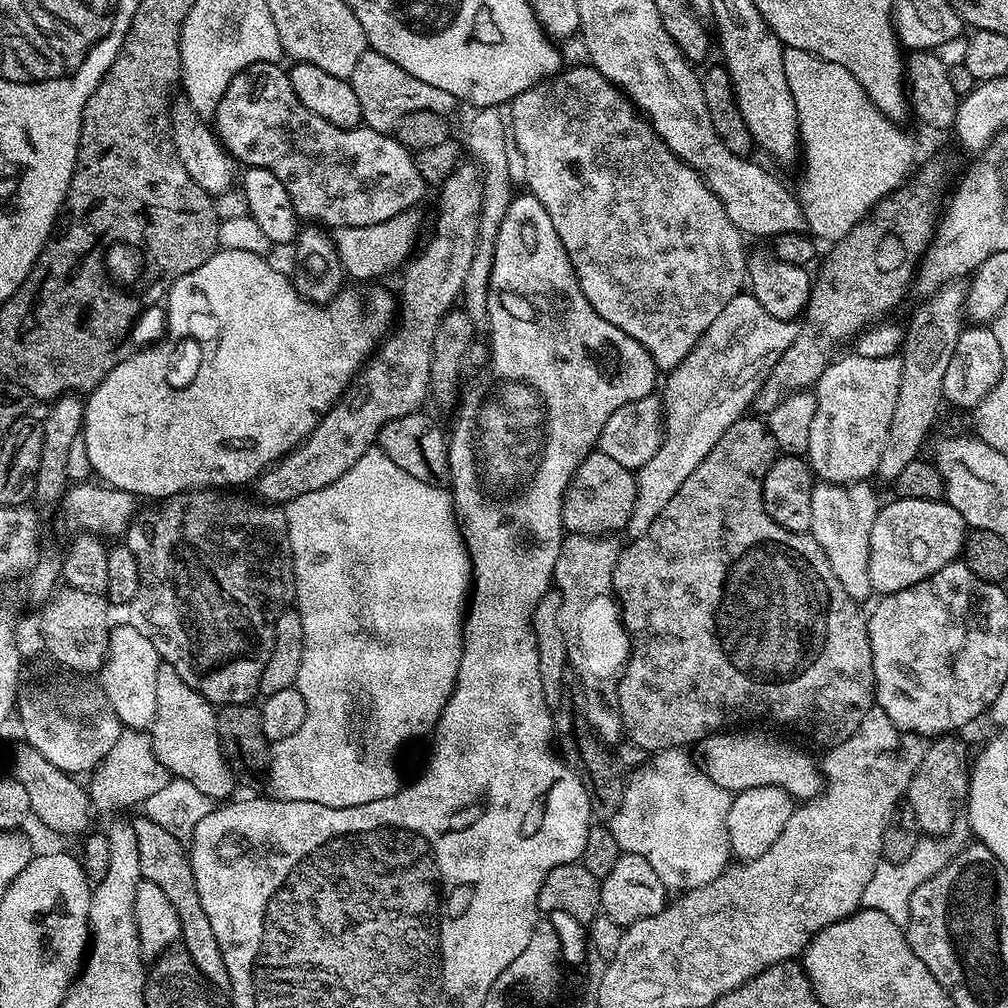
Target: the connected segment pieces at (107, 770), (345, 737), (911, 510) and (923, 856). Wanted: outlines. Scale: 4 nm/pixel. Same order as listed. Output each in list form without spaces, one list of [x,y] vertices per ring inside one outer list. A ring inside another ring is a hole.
[[[121,729],[118,741],[114,742],[109,753],[93,769],[88,781],[87,793],[89,803],[96,811],[114,810],[118,806],[136,806],[143,804],[146,798],[150,798],[156,791],[162,790],[166,782],[172,779],[170,772],[153,756],[151,747],[147,745],[135,729]]]
[[[369,450],[338,478],[338,482],[330,482],[330,486],[322,486],[322,490],[314,490],[310,494],[302,494],[298,498],[289,500],[284,508],[286,522],[288,523],[288,537],[292,547],[292,573],[296,576],[296,595],[294,597],[295,611],[299,612],[302,618],[302,666],[298,666],[298,678],[294,687],[300,691],[302,698],[306,702],[306,722],[290,734],[290,738],[282,738],[271,745],[270,755],[266,761],[268,768],[268,788],[271,799],[289,800],[290,802],[318,802],[322,806],[331,808],[345,808],[346,806],[362,806],[366,802],[378,802],[378,798],[386,798],[390,794],[400,791],[402,779],[400,780],[400,768],[396,765],[396,759],[400,756],[400,751],[411,742],[415,736],[420,736],[429,731],[432,725],[440,717],[440,711],[446,706],[446,702],[452,693],[452,687],[456,685],[458,678],[458,666],[462,662],[462,650],[464,649],[464,617],[466,615],[466,605],[470,599],[470,589],[472,587],[472,559],[468,557],[468,548],[464,544],[464,536],[460,532],[460,523],[456,521],[456,507],[452,504],[452,493],[447,487],[438,484],[427,484],[418,482],[418,478],[410,478],[406,470],[401,470],[386,458],[386,454],[379,450]]]
[[[892,498],[889,504],[885,503],[881,507],[880,512],[874,518],[874,530],[870,530],[870,582],[872,583],[873,593],[879,594],[880,596],[889,596],[898,590],[906,590],[910,586],[914,586],[918,582],[930,578],[938,570],[942,570],[942,566],[953,563],[963,553],[965,535],[966,525],[962,514],[958,514],[958,510],[954,510],[954,506],[950,506],[947,500],[943,498],[938,500],[905,500],[903,498]]]
[[[957,822],[953,824],[951,832],[939,838],[921,838],[914,846],[914,854],[906,858],[906,862],[889,864],[880,863],[870,874],[870,882],[866,882],[866,890],[862,890],[862,905],[870,910],[878,910],[890,918],[898,927],[907,929],[908,919],[910,918],[910,898],[914,890],[923,880],[927,880],[932,873],[942,870],[952,861],[954,856],[966,847],[970,840],[970,829],[967,823]]]

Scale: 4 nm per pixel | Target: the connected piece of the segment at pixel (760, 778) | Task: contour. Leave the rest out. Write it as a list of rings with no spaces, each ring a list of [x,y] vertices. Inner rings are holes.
[[[740,726],[735,730],[713,732],[700,741],[698,751],[704,773],[733,794],[754,786],[778,786],[786,790],[793,801],[803,802],[822,791],[822,772],[817,761],[815,764],[802,749],[795,748],[790,741],[772,732],[763,732],[760,726]]]

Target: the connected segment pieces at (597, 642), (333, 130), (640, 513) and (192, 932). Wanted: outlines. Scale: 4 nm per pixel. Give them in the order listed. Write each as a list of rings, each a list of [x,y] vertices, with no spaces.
[[[578,532],[565,535],[558,562],[554,562],[555,591],[560,593],[560,625],[568,647],[568,663],[580,675],[584,687],[584,712],[595,735],[605,745],[613,746],[624,736],[624,723],[618,706],[620,673],[628,662],[632,642],[624,629],[620,602],[612,590],[614,566],[620,557],[621,541],[615,535],[583,536]]]
[[[276,62],[252,64],[246,70],[239,72],[230,82],[230,86],[226,86],[222,102],[216,107],[214,131],[219,136],[225,150],[230,153],[233,161],[240,163],[241,160],[241,165],[270,170],[270,174],[274,174],[278,178],[278,182],[282,182],[282,186],[286,186],[286,194],[290,194],[290,202],[294,206],[297,217],[304,222],[315,222],[328,230],[349,228],[350,226],[374,226],[378,222],[386,222],[398,214],[415,209],[416,203],[423,198],[424,191],[426,191],[422,174],[418,174],[415,155],[401,145],[395,135],[379,132],[367,126],[339,128],[330,122],[326,122],[326,118],[318,118],[318,114],[314,114],[314,110],[306,110],[306,106],[302,106],[302,102],[298,102],[298,98],[294,94],[294,86],[290,86],[288,73],[283,67],[280,69],[280,66]]]
[[[741,294],[730,298],[726,306],[722,306],[722,314],[710,322],[706,334],[700,337],[700,341],[682,358],[678,367],[671,369],[667,373],[668,381],[664,384],[662,391],[662,411],[664,413],[664,440],[660,444],[660,449],[643,464],[635,473],[636,477],[636,501],[634,510],[628,519],[626,529],[629,537],[635,538],[646,534],[650,530],[650,522],[662,514],[666,502],[678,494],[678,486],[694,474],[694,466],[714,450],[714,442],[722,438],[726,431],[735,420],[739,420],[745,415],[746,409],[751,405],[753,398],[760,393],[761,386],[764,385],[764,379],[770,374],[774,362],[782,358],[786,346],[794,342],[796,329],[798,327],[796,320],[783,320],[774,318],[762,310],[762,306],[750,294]]]
[[[140,816],[138,818],[133,821],[133,824],[137,835],[141,877],[161,887],[165,891],[166,898],[173,903],[178,913],[180,942],[186,946],[187,953],[190,954],[194,964],[198,966],[204,979],[215,989],[229,991],[232,985],[230,974],[226,970],[221,946],[214,936],[214,930],[211,929],[210,918],[207,917],[206,910],[202,909],[197,883],[194,882],[191,859],[185,845],[176,836],[170,834],[168,830],[163,830],[162,826],[148,817]]]

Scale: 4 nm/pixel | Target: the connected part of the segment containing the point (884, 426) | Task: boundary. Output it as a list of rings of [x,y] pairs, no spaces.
[[[842,356],[833,359],[814,386],[818,410],[814,410],[814,423],[810,425],[810,446],[806,459],[821,481],[858,484],[877,475],[879,459],[882,458],[890,429],[890,418],[897,404],[901,357]]]

